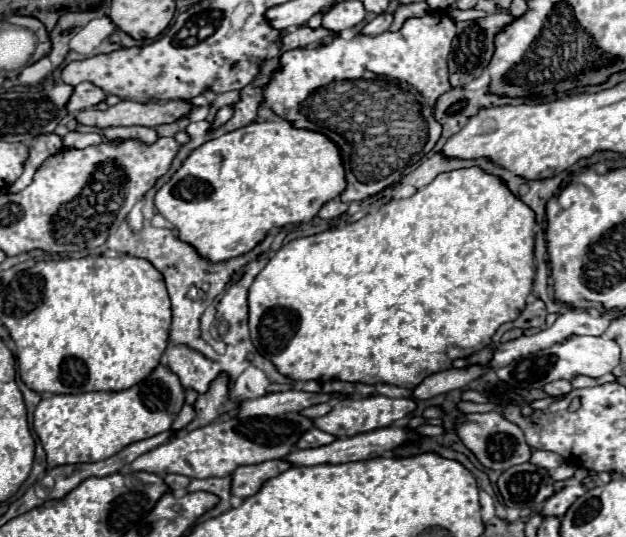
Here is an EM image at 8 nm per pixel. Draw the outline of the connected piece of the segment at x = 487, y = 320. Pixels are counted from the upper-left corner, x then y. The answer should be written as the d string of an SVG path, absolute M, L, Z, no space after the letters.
M479 166L451 170L439 174L431 184L419 188L411 198L403 200L391 200L377 210L369 212L357 222L349 222L343 228L329 228L325 232L295 238L281 246L281 250L267 262L267 266L257 274L249 288L249 328L251 328L251 340L255 348L269 358L277 370L293 380L329 380L339 378L345 382L363 382L363 384L377 384L387 382L395 386L413 388L421 378L439 372L451 364L451 360L439 358L439 362L427 362L427 356L435 352L447 352L451 346L457 346L461 350L483 350L491 344L491 336L495 330L515 320L521 310L527 304L527 296L531 294L533 276L535 276L535 260L533 260L533 234L535 228L535 212L519 200L507 184L493 174L483 172Z

